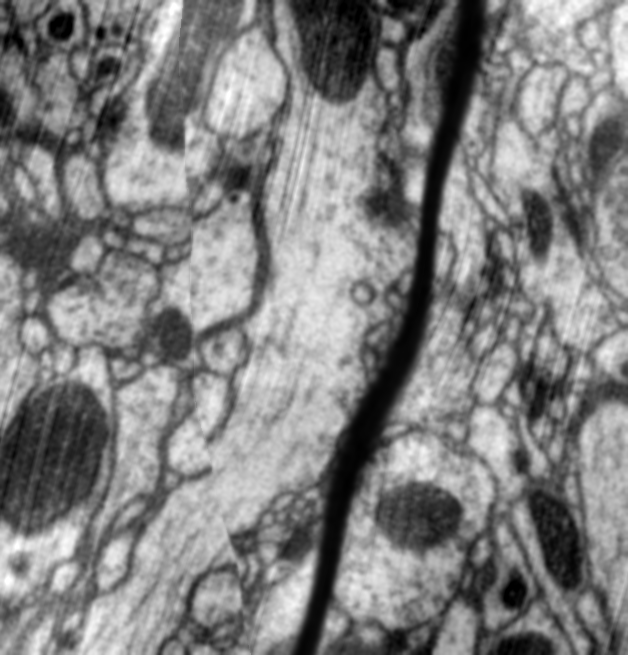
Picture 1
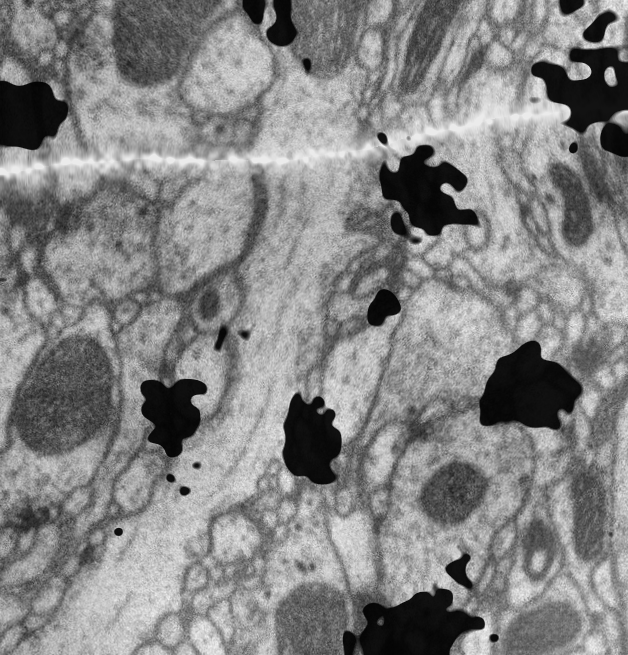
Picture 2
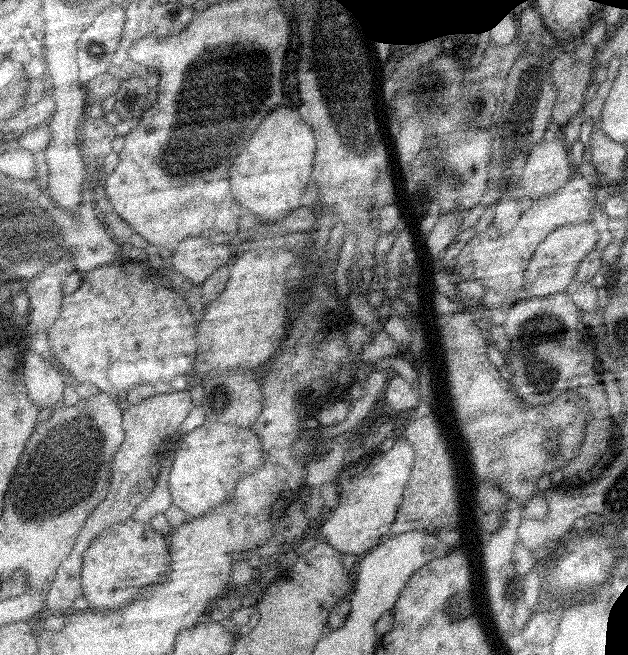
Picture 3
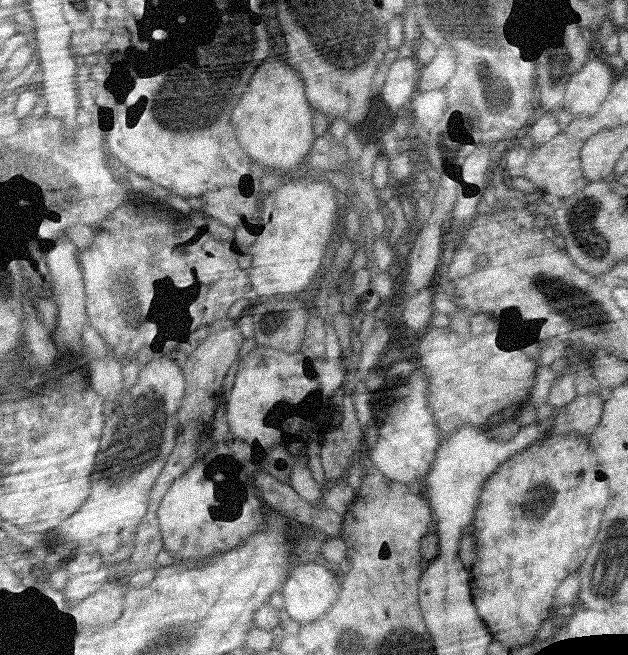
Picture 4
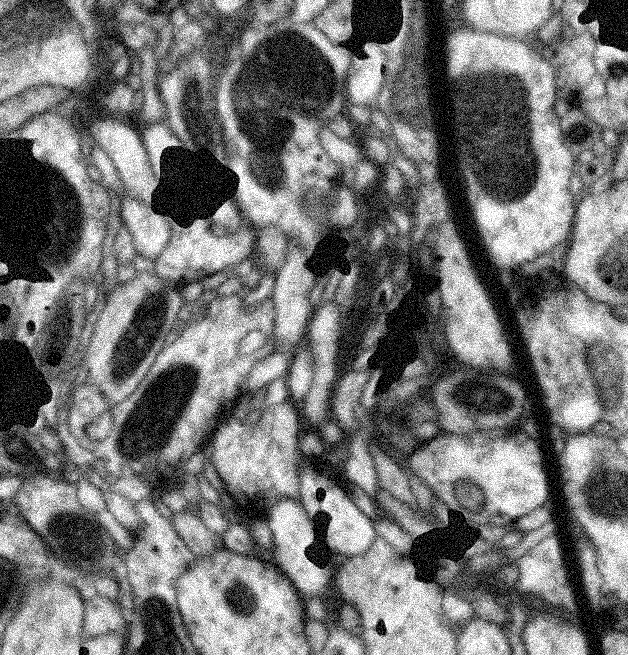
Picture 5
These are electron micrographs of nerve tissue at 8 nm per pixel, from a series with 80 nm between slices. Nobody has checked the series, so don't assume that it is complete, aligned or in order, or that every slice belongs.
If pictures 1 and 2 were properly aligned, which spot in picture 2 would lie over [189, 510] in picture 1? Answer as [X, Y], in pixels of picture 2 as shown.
[195, 449]

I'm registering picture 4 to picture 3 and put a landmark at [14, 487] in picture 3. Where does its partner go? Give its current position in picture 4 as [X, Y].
[91, 474]

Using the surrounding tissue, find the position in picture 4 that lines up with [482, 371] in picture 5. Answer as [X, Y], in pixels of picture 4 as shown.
[285, 294]

